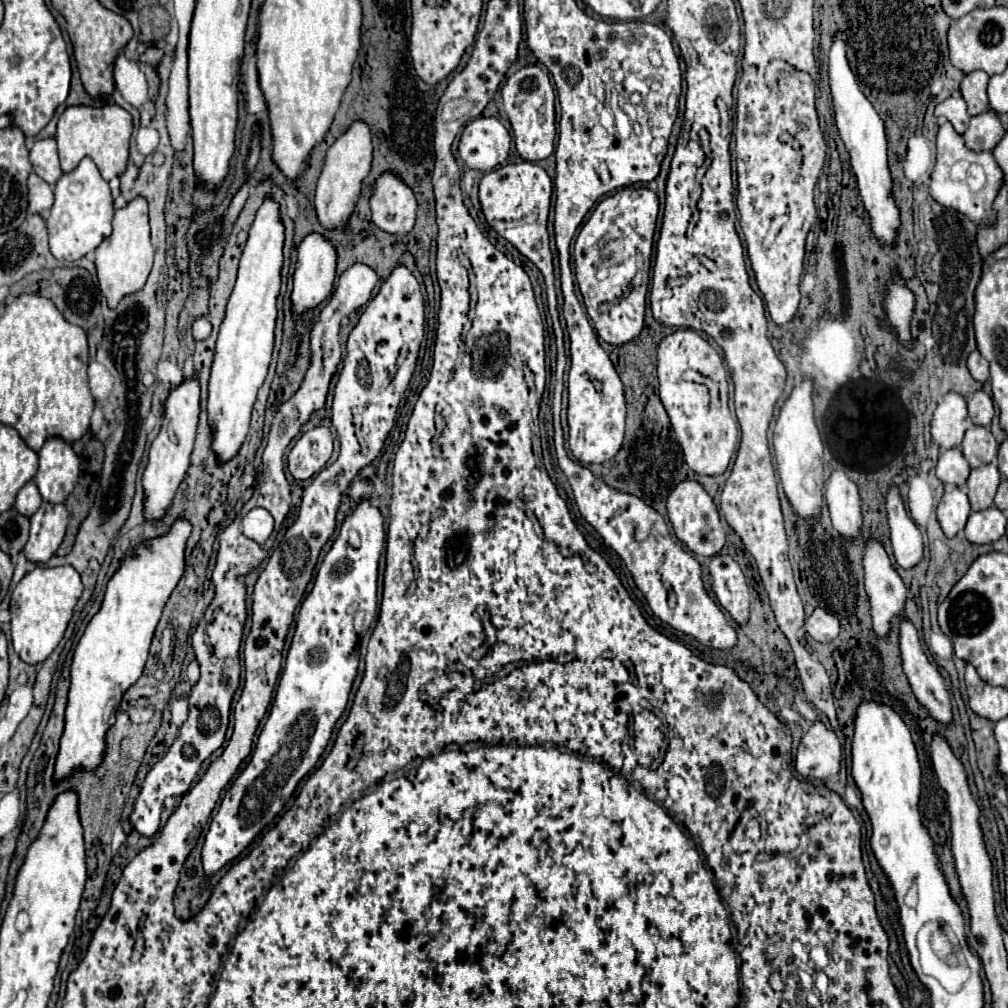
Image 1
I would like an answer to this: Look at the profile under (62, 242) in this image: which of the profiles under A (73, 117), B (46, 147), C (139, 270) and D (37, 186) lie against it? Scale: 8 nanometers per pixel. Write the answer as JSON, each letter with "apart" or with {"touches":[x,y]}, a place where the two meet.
{"A":{"touches":[95,166]},"B":{"touches":[57,179]},"C":{"touches":[109,235]},"D":{"touches":[53,200]}}

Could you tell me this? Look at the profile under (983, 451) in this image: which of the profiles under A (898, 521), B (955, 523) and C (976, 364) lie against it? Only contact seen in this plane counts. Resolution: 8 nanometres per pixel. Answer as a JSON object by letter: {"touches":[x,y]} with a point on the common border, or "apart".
{"A":"apart","B":"apart","C":"apart"}

